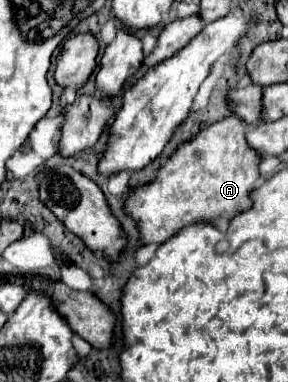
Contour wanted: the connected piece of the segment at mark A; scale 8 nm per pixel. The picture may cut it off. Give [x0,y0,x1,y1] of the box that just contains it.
[127,114,261,244]

